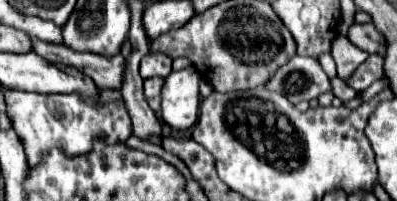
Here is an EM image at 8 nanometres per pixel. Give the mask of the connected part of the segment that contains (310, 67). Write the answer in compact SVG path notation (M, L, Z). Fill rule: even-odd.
M293 56L285 66L275 70L265 88L287 96L293 104L299 104L301 100L313 100L331 90L331 84L319 60L309 56Z

